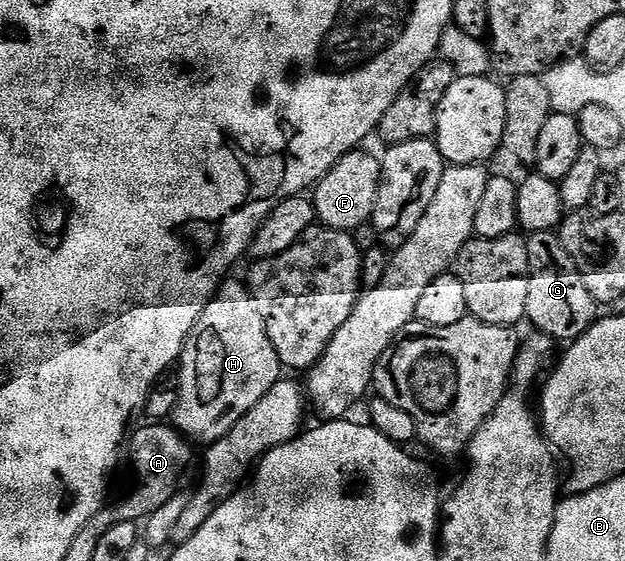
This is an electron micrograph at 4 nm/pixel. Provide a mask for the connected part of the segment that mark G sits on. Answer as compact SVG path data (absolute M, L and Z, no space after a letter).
M557 232L531 233L526 237L528 247L528 263L530 264L530 282L528 283L528 307L525 320L535 325L537 332L543 337L552 337L555 342L569 343L580 335L587 333L600 317L600 306L592 299L592 291L584 287L584 279L578 273L574 260L562 246L562 238Z

